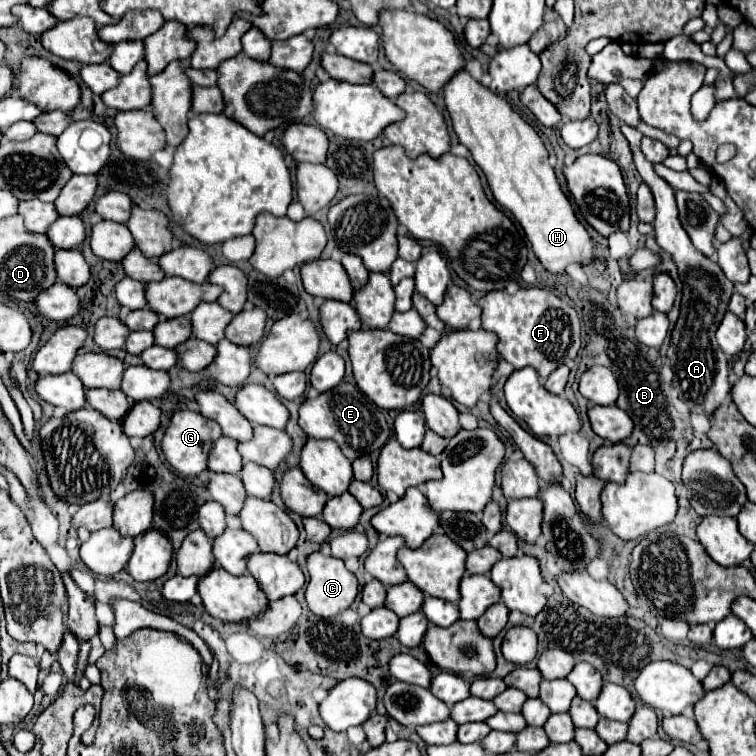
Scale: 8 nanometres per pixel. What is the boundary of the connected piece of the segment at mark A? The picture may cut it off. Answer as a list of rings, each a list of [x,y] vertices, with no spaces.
[[[627,124],[621,126],[621,132],[631,144],[631,152],[633,152],[633,160],[635,160],[639,176],[649,186],[649,190],[655,198],[655,208],[657,208],[657,216],[653,222],[655,240],[665,252],[669,252],[673,256],[673,262],[679,268],[679,278],[683,282],[681,314],[679,314],[679,320],[671,334],[671,346],[667,350],[667,358],[671,360],[671,368],[675,372],[673,388],[677,390],[681,402],[685,402],[685,406],[691,412],[705,414],[711,418],[715,414],[715,410],[727,400],[729,390],[731,390],[731,384],[727,380],[727,374],[729,374],[727,356],[723,354],[719,344],[715,344],[715,330],[725,316],[729,298],[733,294],[733,282],[729,282],[725,278],[719,264],[711,262],[705,254],[701,254],[691,244],[687,232],[683,230],[681,222],[677,218],[677,206],[675,206],[675,196],[673,196],[675,190],[655,172],[653,164],[643,156],[641,148],[639,148],[643,134]]]

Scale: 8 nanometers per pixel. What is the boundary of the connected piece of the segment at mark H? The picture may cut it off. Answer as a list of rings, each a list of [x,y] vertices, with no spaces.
[[[465,68],[443,86],[443,98],[459,142],[469,148],[475,164],[483,170],[495,200],[523,226],[525,236],[545,270],[563,274],[571,262],[591,262],[591,236],[577,220],[569,198],[561,190],[539,134],[509,106],[505,98],[479,84]]]

